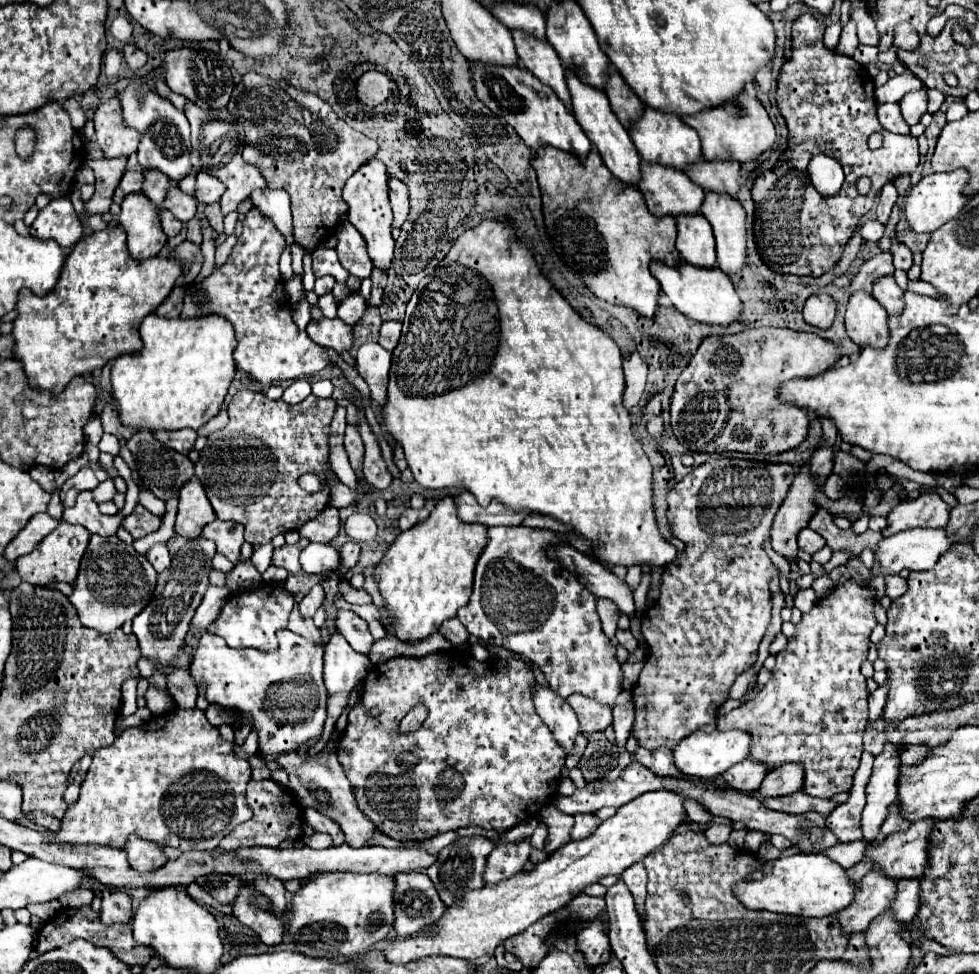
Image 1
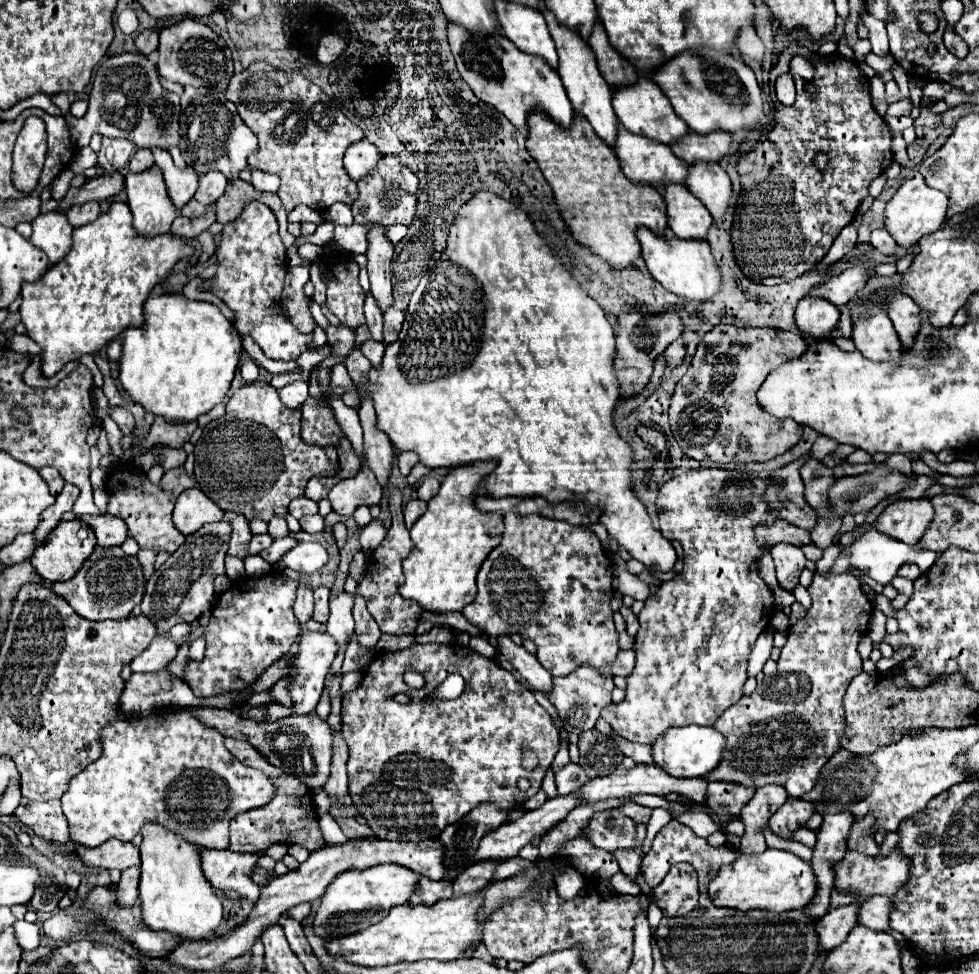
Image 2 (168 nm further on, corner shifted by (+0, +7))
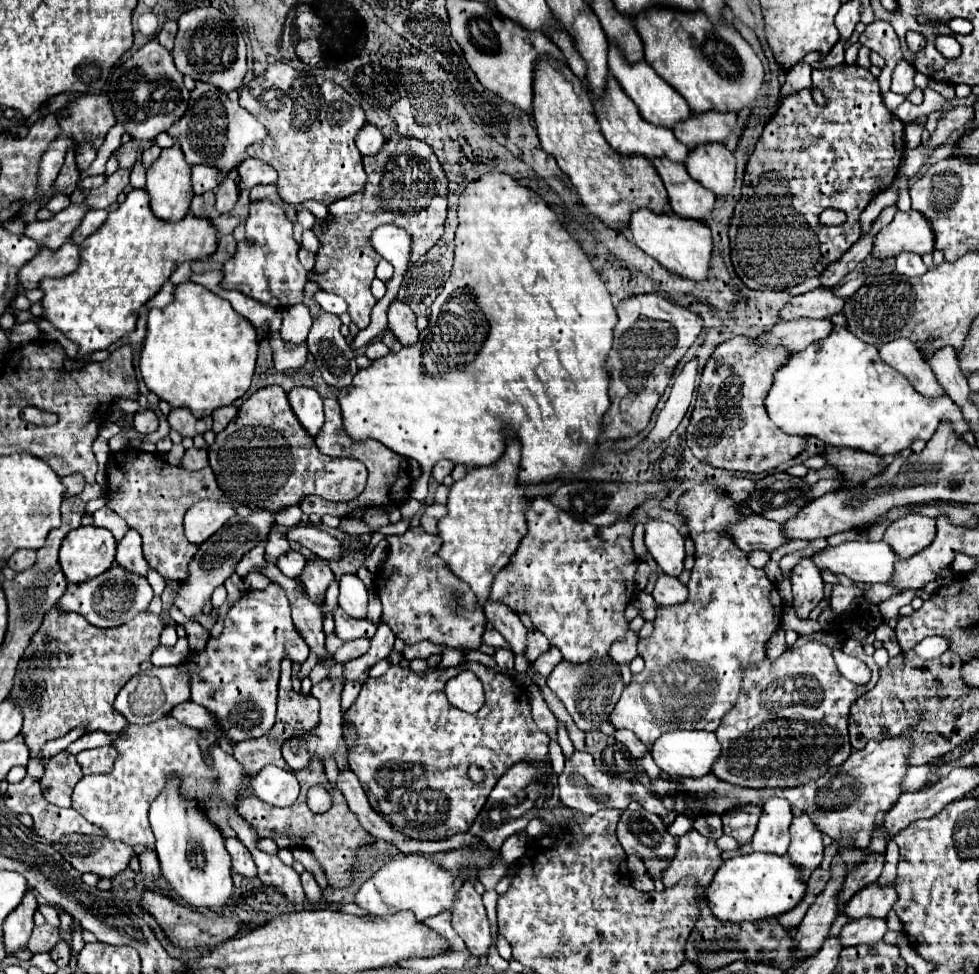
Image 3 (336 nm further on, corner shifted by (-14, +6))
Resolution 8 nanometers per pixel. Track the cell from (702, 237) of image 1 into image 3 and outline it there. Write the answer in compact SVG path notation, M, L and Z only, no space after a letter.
M652 161L652 165L668 191L672 211L688 219L706 219L716 203L716 195L692 181L684 165L672 165L672 161Z

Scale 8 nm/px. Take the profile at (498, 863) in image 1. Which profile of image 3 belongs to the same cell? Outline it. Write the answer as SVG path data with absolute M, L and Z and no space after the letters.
M464 883L456 895L452 907L452 927L464 939L474 957L488 957L492 947L490 923L474 883Z

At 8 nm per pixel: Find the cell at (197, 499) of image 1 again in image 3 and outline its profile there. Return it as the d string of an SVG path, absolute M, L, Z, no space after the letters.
M198 501L188 509L184 517L186 539L194 545L202 545L212 537L230 517L236 517L236 511L230 503L220 501Z

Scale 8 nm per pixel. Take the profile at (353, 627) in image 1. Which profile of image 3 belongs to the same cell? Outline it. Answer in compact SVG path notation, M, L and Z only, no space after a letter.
M346 683L344 685L344 691L342 691L342 709L344 711L350 709L352 701L356 701L358 693L360 693L360 683Z

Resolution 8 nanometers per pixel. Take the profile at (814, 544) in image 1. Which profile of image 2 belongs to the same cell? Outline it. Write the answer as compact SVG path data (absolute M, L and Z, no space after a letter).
M776 520L772 526L766 526L764 522L760 522L758 530L756 530L756 540L760 546L764 546L764 544L774 546L778 542L790 542L790 544L798 544L802 548L806 544L812 544L808 530L798 528L794 524L786 524L786 520Z

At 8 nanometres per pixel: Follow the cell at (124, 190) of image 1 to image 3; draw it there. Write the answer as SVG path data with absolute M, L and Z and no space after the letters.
M84 203L70 205L68 209L56 213L48 221L32 221L26 225L24 235L32 237L40 247L48 247L50 251L60 249L72 235L72 231L78 227L80 219L86 215L88 207Z

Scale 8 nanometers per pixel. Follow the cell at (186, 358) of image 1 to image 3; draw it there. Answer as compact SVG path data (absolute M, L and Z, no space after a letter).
M184 281L174 289L174 301L162 309L150 309L148 331L140 357L140 371L146 387L160 399L170 403L170 407L188 407L198 419L210 415L222 405L232 405L240 399L252 381L258 357L258 339L254 325L238 315L232 305L212 293L210 289Z

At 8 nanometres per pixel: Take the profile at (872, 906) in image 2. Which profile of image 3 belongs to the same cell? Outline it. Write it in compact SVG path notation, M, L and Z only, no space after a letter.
M858 919L858 921L848 921L842 931L840 931L840 943L844 947L848 945L862 945L862 943L876 943L884 937L886 933L886 921L884 919Z

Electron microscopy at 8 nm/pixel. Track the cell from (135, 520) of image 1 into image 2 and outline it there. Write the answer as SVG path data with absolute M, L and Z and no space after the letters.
M120 462L114 470L108 472L108 484L106 484L109 492L108 512L126 522L128 536L132 536L142 548L174 552L184 542L184 534L174 528L172 510L180 492L184 492L194 484L196 484L194 478L190 478L184 472L184 468L170 470L162 476L158 484L150 484L144 472L138 472L132 464Z

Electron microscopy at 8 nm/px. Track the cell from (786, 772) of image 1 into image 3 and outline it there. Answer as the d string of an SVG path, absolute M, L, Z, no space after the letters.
M772 797L766 801L758 829L752 837L752 849L762 853L784 855L790 845L790 823L794 815L790 803L780 797Z

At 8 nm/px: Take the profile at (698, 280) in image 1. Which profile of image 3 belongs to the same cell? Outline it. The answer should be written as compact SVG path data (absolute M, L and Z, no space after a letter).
M636 209L628 221L628 229L634 237L634 243L654 257L662 267L692 281L706 281L708 265L712 257L712 233L700 221L684 221L684 217L676 217L676 213L656 213L652 209Z

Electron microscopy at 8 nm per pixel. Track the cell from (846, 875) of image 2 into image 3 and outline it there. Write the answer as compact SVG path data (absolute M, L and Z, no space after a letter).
M872 883L856 893L844 907L844 913L850 919L864 919L864 917L880 917L884 919L892 905L896 903L896 889L894 887L880 887Z

